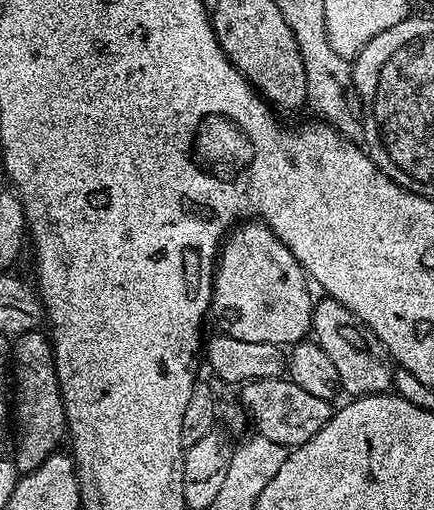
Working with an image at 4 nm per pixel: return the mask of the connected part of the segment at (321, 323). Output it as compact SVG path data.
M323 295L314 302L311 314L313 339L329 355L337 367L340 390L348 398L368 397L370 393L386 393L392 388L393 362L387 356L387 349L368 325L360 323L337 299Z

